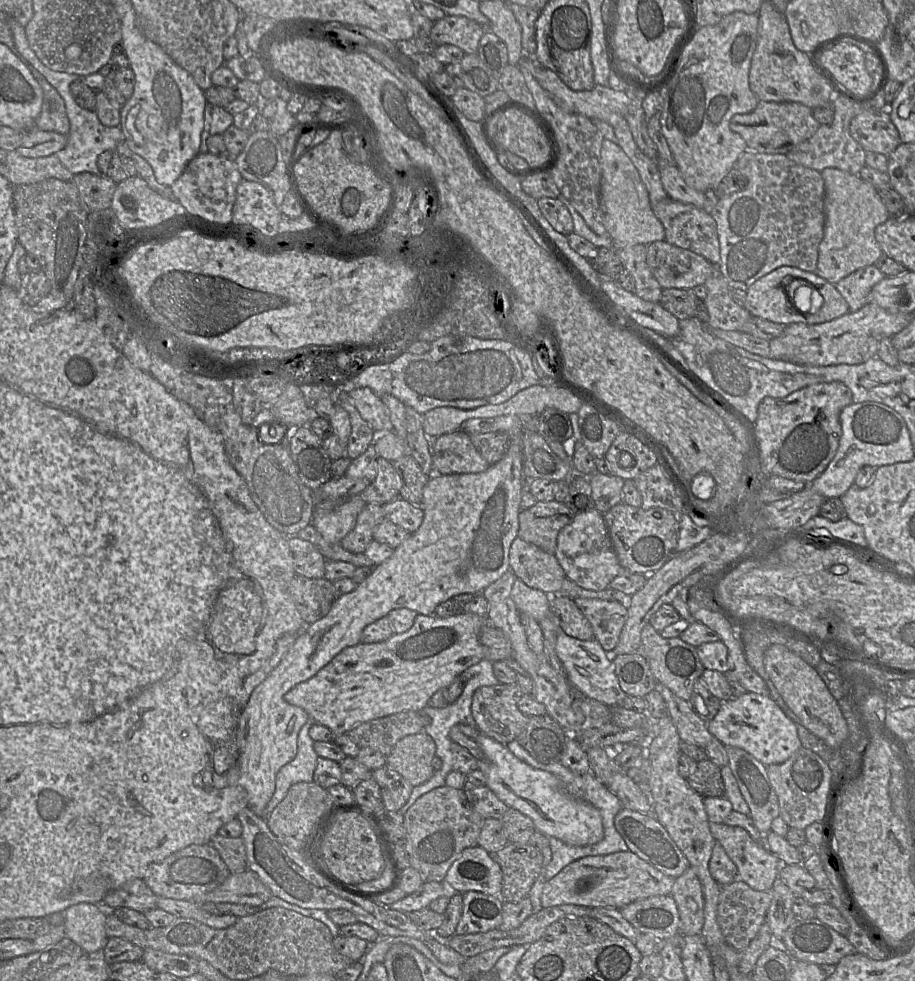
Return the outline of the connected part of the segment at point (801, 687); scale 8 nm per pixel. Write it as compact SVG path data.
M773 644L765 650L763 662L770 680L800 723L830 748L840 748L849 736L848 725L838 701L832 696L816 669L780 644Z

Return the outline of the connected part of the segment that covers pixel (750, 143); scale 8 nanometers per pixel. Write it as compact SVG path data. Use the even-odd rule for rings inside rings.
M759 100L755 110L746 114L736 114L730 120L731 130L743 137L749 151L767 154L787 154L795 146L811 138L819 127L820 123L815 119L813 110L799 102L776 103Z

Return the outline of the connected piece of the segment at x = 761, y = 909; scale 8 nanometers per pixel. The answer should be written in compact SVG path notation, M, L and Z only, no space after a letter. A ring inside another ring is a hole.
M741 880L722 886L717 907L717 922L728 945L737 951L746 949L766 920L772 890L757 891Z

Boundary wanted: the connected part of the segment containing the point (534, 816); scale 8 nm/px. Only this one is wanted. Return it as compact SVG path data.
M482 733L478 735L478 743L482 751L479 769L486 777L486 785L509 808L531 818L536 830L574 846L592 845L602 840L602 816L596 807L568 796L555 775L533 768L517 758L506 745Z

